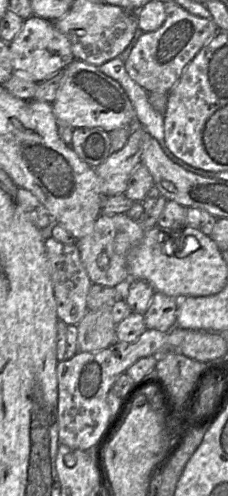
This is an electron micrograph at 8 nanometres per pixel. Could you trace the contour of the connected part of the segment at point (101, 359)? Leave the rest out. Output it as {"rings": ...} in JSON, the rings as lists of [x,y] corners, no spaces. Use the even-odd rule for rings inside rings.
{"rings":[[[147,329],[132,343],[117,341],[97,352],[79,351],[73,358],[57,363],[58,439],[59,444],[89,451],[104,430],[111,415],[107,395],[117,378],[136,361],[148,356],[160,356],[168,350],[168,333]]]}

